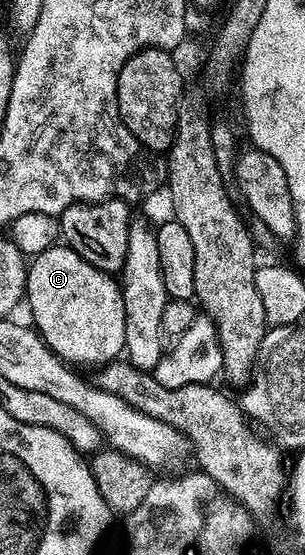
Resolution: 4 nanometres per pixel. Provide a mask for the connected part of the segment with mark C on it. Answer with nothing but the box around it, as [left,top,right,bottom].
[24,242,125,365]

